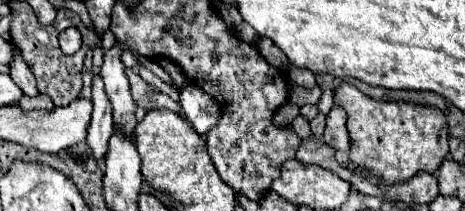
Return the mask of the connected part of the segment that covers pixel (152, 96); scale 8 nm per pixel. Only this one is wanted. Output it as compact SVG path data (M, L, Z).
M127 69L127 77L129 77L129 83L131 83L131 95L133 95L137 107L143 107L145 111L151 111L151 109L171 109L171 111L175 111L175 113L179 113L183 117L179 103L171 101L167 95L159 93L155 87L147 85L131 69Z

